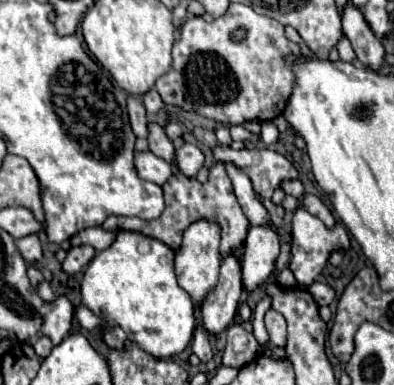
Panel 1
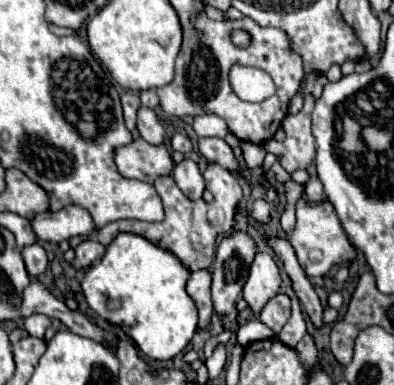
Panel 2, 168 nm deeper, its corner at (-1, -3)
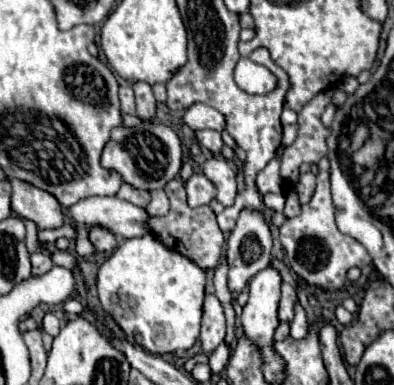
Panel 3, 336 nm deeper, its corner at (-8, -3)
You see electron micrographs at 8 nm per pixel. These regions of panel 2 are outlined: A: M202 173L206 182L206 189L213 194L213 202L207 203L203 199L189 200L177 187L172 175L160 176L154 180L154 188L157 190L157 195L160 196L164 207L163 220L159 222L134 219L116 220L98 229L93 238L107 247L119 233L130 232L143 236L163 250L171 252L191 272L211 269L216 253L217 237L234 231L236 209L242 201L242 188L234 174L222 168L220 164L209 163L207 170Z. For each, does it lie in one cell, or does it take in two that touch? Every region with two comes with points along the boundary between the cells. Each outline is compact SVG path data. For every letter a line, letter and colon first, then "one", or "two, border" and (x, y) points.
A: one

